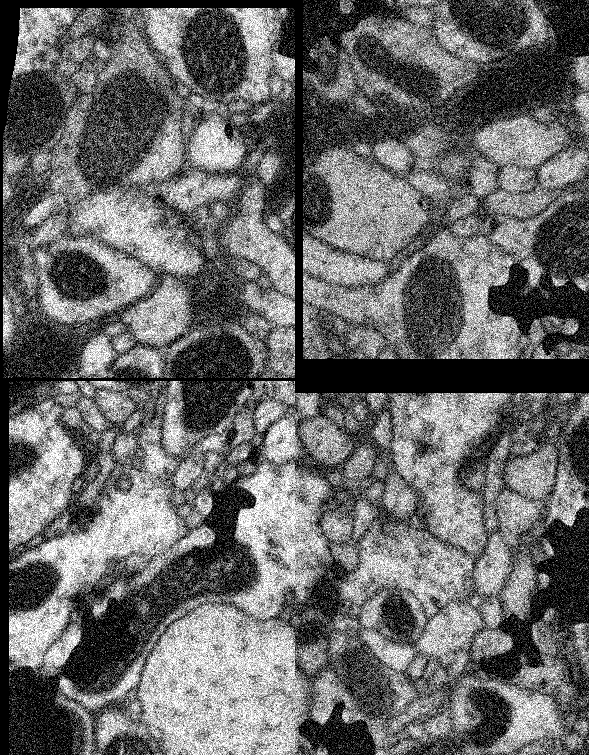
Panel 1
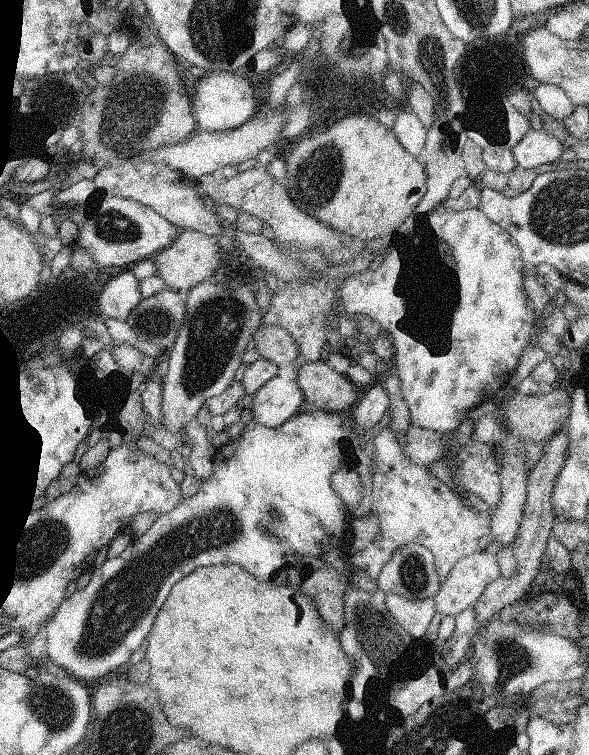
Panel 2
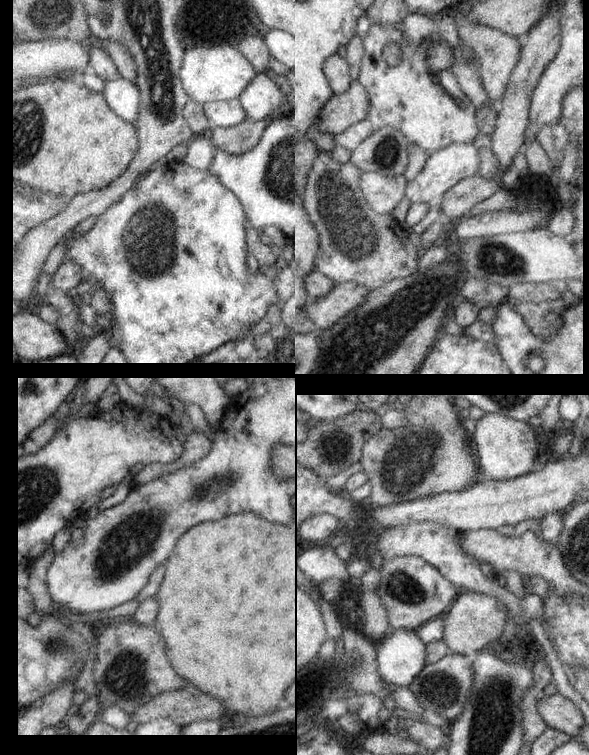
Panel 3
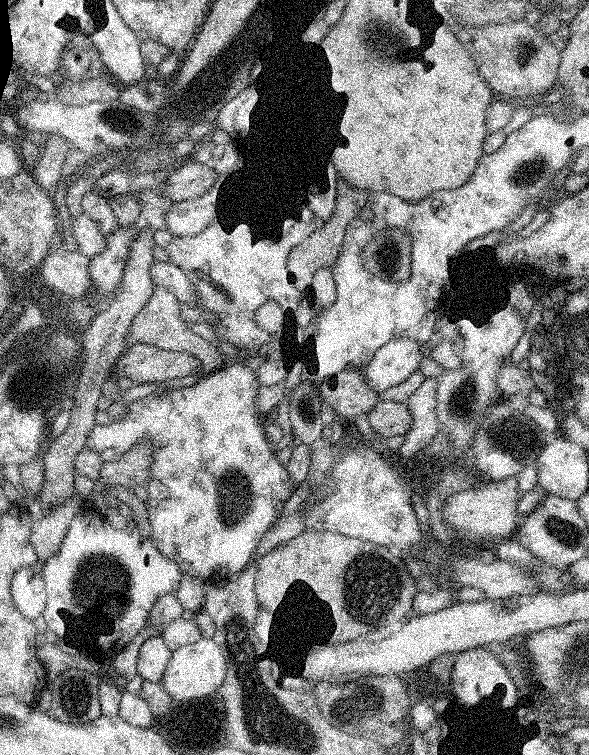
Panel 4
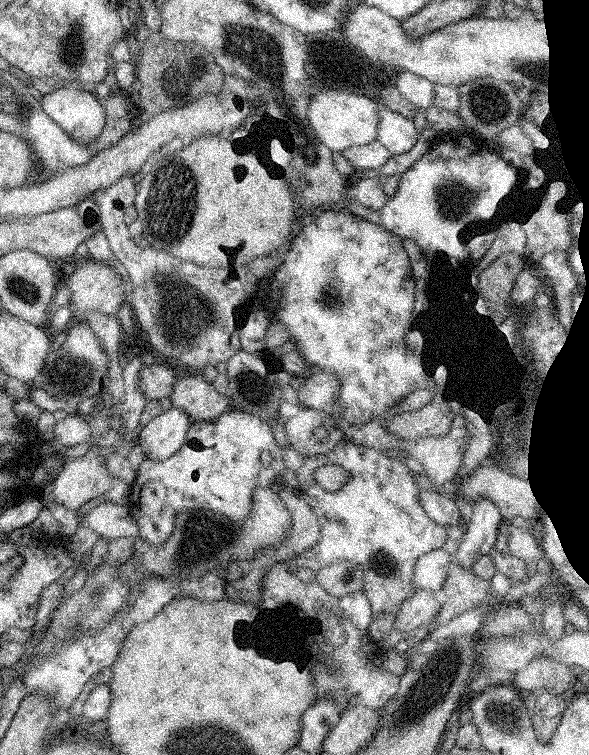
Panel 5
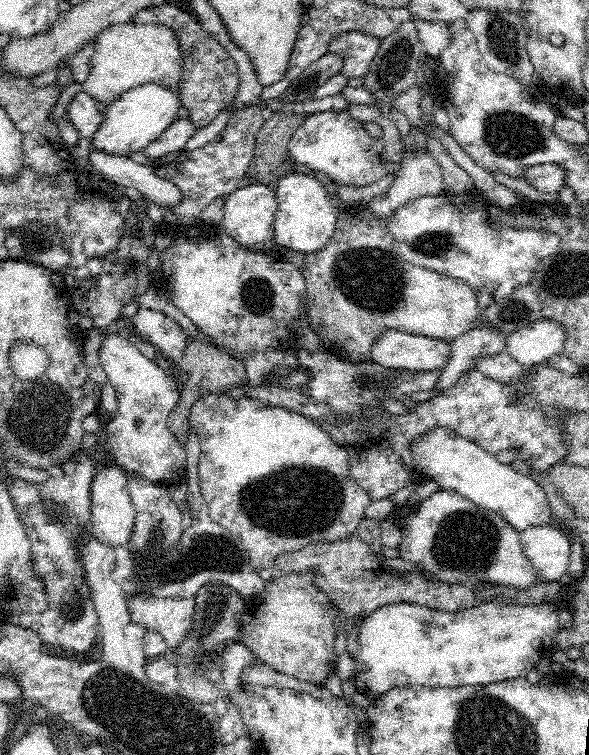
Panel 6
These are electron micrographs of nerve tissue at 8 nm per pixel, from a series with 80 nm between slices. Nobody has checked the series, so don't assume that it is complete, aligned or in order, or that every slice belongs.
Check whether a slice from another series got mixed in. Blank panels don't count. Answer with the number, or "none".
6

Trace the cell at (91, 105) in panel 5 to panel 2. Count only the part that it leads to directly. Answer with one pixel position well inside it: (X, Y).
(222, 101)

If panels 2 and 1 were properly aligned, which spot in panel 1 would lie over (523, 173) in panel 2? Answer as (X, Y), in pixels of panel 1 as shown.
(540, 193)

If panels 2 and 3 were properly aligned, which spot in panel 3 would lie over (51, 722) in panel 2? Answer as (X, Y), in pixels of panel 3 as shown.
(53, 660)

